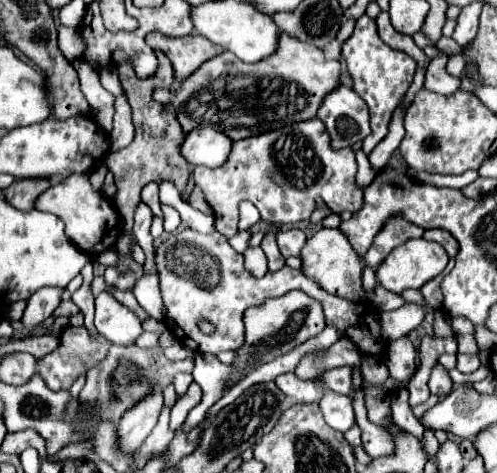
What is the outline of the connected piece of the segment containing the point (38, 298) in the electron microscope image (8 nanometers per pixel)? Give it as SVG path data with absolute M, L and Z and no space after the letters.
M40 287L28 299L28 305L26 305L26 311L24 311L24 317L22 317L24 327L30 329L34 335L46 335L48 329L32 329L32 327L36 327L44 319L52 317L54 309L62 301L62 291L64 291L62 287Z

